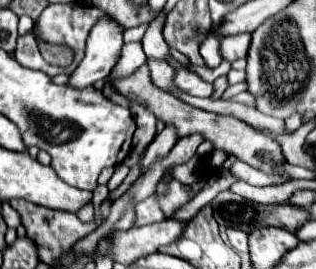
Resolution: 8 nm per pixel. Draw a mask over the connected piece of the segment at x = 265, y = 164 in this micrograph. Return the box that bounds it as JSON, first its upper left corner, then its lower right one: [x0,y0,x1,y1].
[111,64,289,178]

